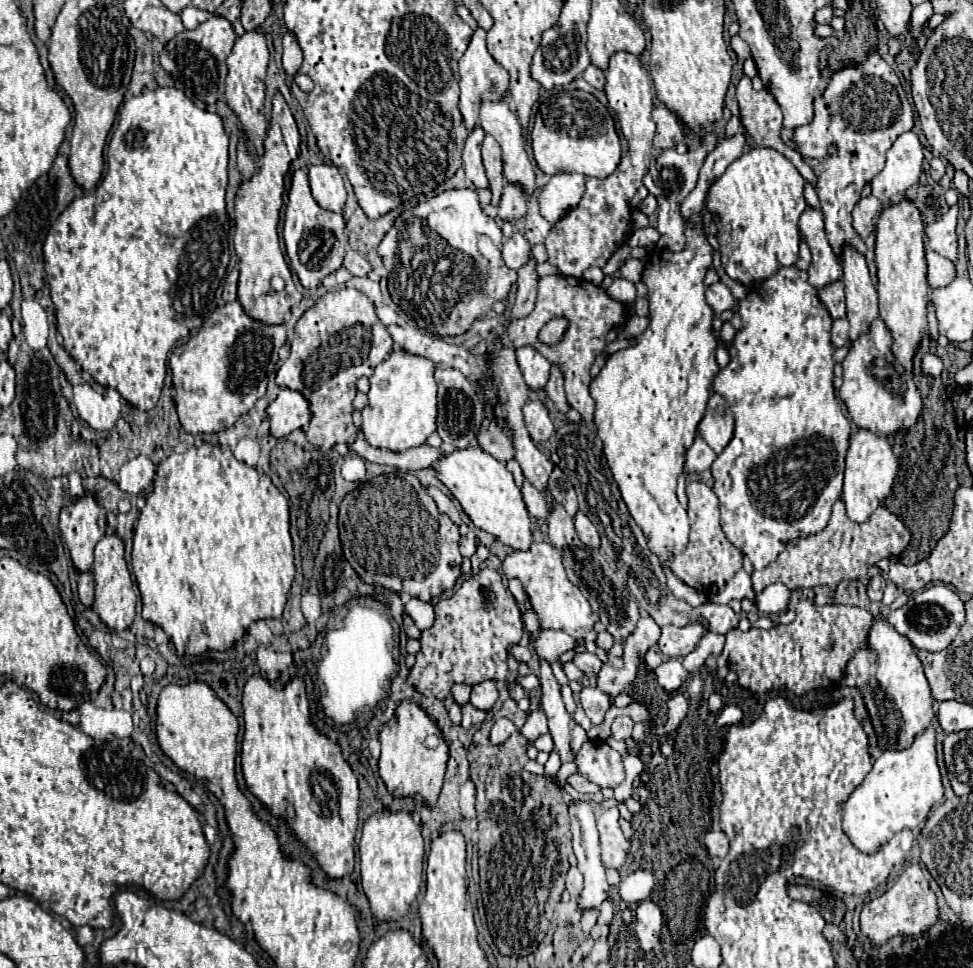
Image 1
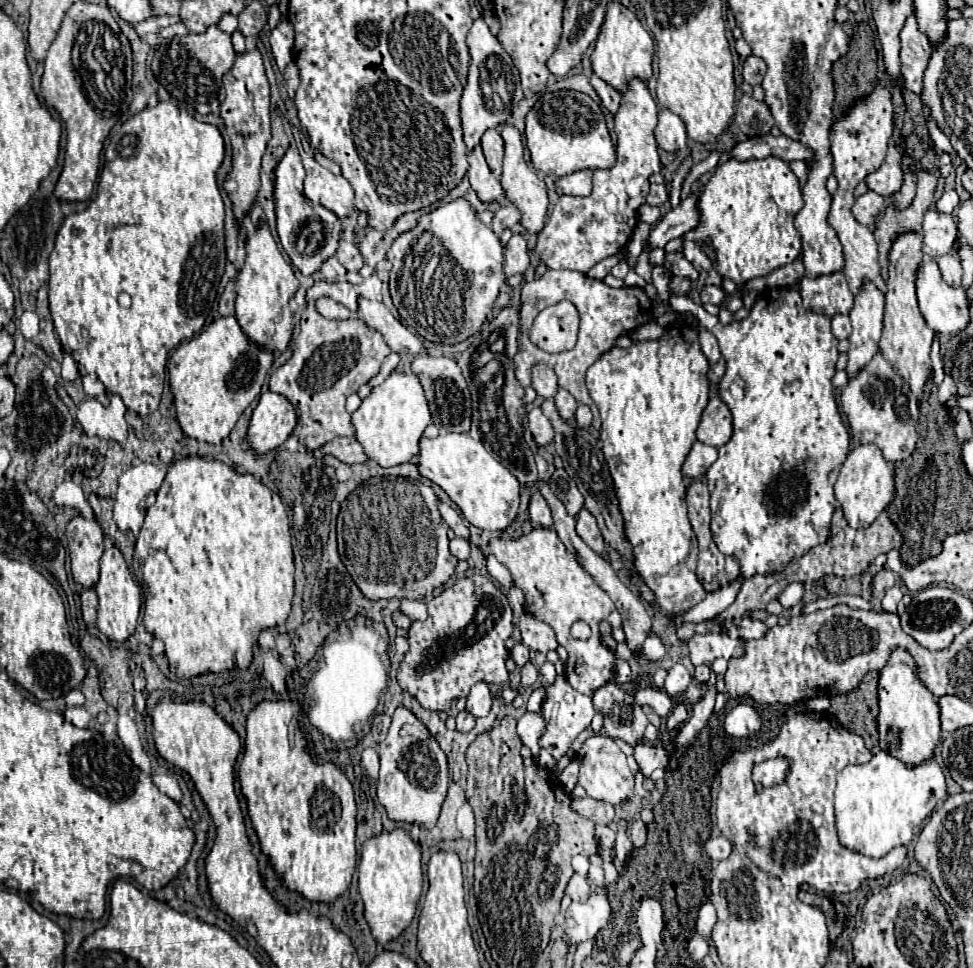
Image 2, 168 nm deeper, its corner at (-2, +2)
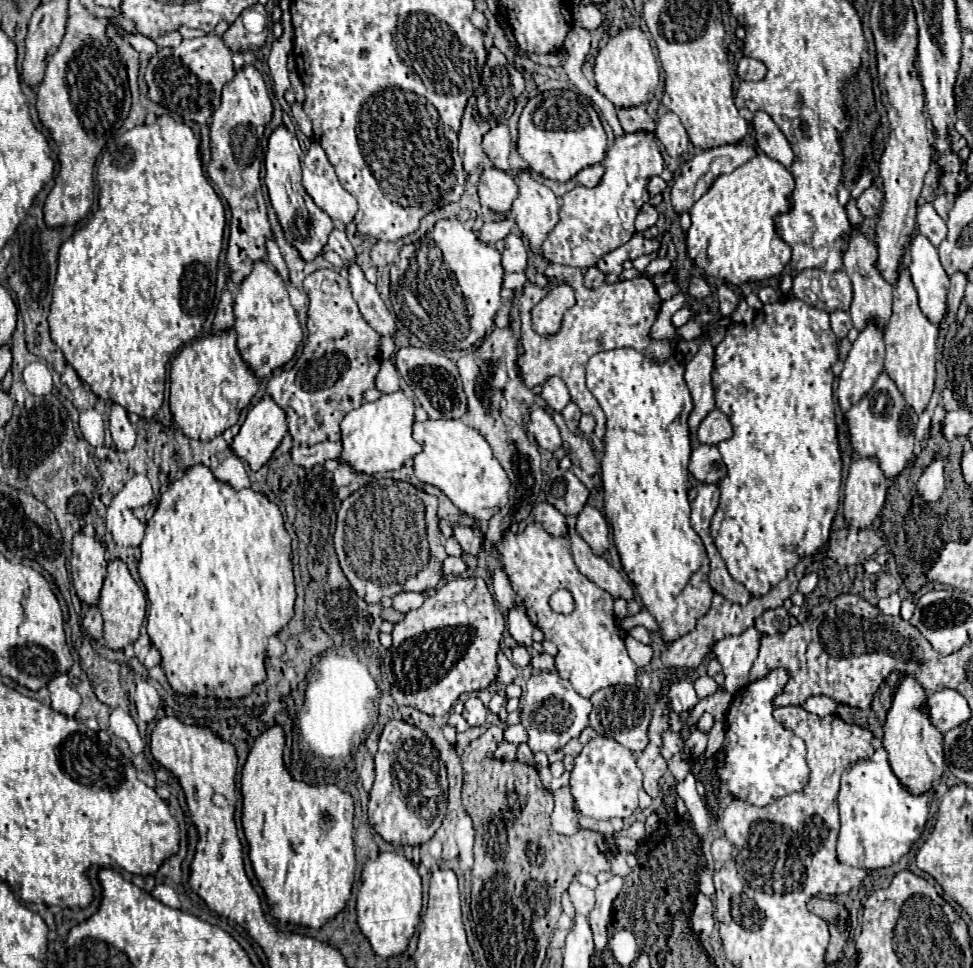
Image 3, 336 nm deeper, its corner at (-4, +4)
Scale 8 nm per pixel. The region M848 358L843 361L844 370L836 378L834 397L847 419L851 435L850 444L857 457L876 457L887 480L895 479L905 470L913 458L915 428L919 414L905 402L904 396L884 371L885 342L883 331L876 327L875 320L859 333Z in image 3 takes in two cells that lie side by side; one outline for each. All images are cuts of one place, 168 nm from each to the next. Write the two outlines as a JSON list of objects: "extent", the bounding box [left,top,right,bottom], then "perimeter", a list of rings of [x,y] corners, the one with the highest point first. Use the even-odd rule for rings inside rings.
[{"extent":[834,320,885,415],"perimeter":[[[875,320],[870,321],[868,326],[859,333],[854,343],[852,343],[851,350],[848,353],[848,358],[843,361],[844,370],[842,370],[839,377],[836,378],[834,388],[834,397],[837,398],[841,412],[847,415],[848,410],[854,404],[860,402],[861,397],[866,396],[872,389],[872,385],[880,377],[884,371],[885,362],[885,342],[883,339],[883,331],[876,327]]]},{"extent":[845,372,919,480],"perimeter":[[[881,372],[870,392],[861,397],[858,404],[850,407],[845,419],[855,455],[862,458],[876,457],[887,480],[898,477],[909,465],[913,458],[915,428],[918,425],[919,414],[906,404],[904,396],[888,373]]]}]

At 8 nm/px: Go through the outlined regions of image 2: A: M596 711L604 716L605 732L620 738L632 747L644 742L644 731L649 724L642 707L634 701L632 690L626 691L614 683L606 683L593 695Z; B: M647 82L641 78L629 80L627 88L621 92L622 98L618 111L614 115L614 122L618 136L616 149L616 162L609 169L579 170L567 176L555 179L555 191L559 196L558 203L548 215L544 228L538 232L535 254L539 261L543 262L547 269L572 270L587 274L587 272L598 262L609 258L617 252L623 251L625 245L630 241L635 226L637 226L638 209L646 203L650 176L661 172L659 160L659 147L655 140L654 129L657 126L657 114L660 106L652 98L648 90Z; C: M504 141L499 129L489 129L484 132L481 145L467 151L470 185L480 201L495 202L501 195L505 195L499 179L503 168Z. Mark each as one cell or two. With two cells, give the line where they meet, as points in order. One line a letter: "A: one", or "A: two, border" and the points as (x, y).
A: one
B: two, border (593, 171), (591, 191), (586, 196), (563, 195), (561, 197)
C: two, border (481, 145), (487, 166), (498, 179)

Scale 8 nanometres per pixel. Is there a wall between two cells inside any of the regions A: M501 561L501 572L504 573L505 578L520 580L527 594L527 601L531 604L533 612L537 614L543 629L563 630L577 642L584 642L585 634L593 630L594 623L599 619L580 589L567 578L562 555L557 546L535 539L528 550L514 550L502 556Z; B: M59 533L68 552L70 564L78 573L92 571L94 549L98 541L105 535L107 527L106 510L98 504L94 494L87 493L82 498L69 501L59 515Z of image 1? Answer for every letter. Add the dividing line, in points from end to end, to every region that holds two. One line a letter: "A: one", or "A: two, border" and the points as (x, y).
A: one
B: one

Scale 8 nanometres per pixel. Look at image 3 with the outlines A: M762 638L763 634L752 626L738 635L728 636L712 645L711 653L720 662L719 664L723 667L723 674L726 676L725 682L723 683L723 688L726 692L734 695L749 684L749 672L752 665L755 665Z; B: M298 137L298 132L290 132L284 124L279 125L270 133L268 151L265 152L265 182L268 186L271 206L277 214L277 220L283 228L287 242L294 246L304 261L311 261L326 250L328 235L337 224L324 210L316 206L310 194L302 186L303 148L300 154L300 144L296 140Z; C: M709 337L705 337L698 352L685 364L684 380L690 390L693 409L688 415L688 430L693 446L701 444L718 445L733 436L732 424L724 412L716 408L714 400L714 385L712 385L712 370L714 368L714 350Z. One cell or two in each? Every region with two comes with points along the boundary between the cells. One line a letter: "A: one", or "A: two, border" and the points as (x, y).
A: one
B: one
C: two, border (715, 408), (699, 423), (696, 431), (696, 440), (698, 442)

